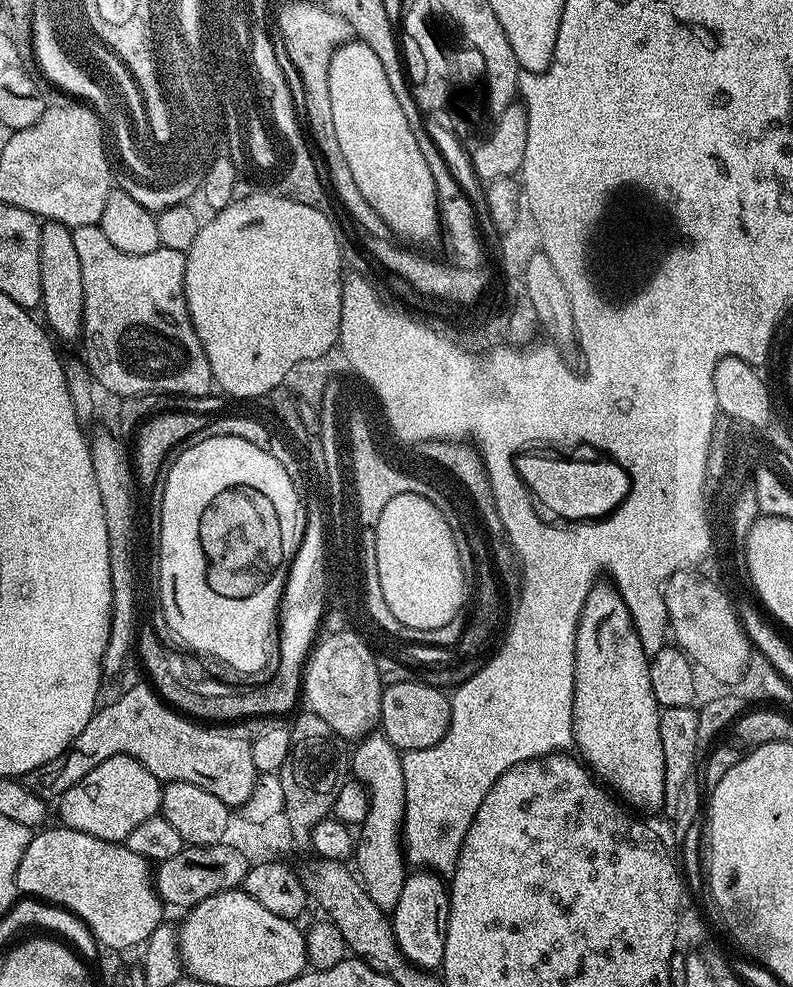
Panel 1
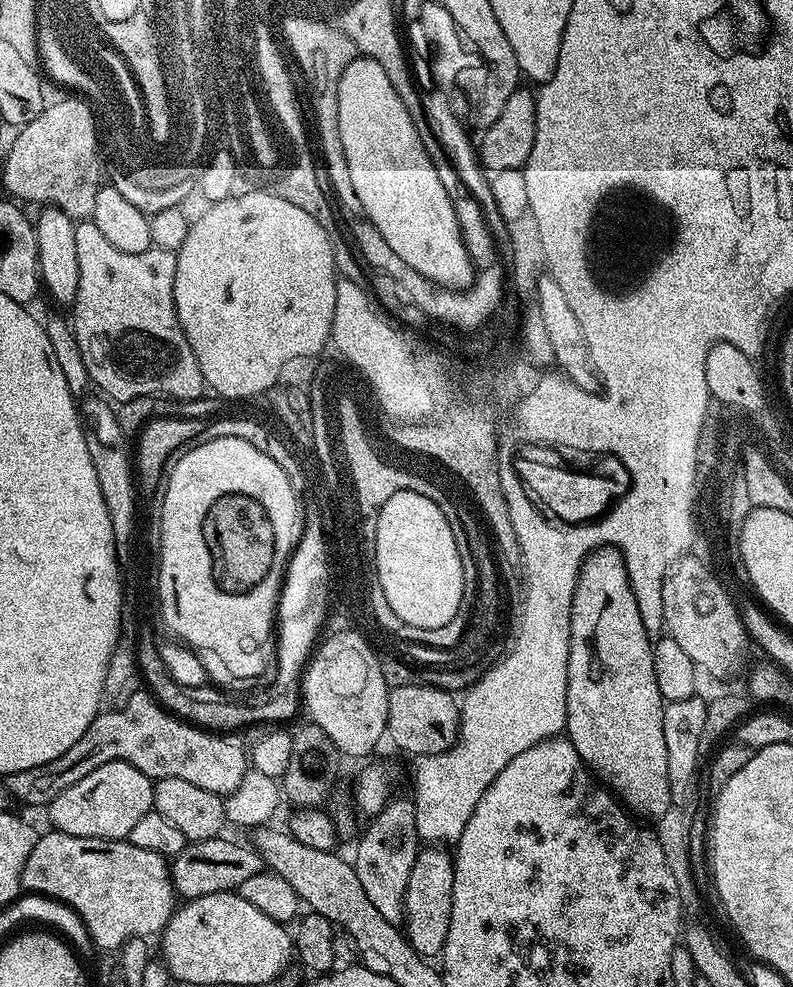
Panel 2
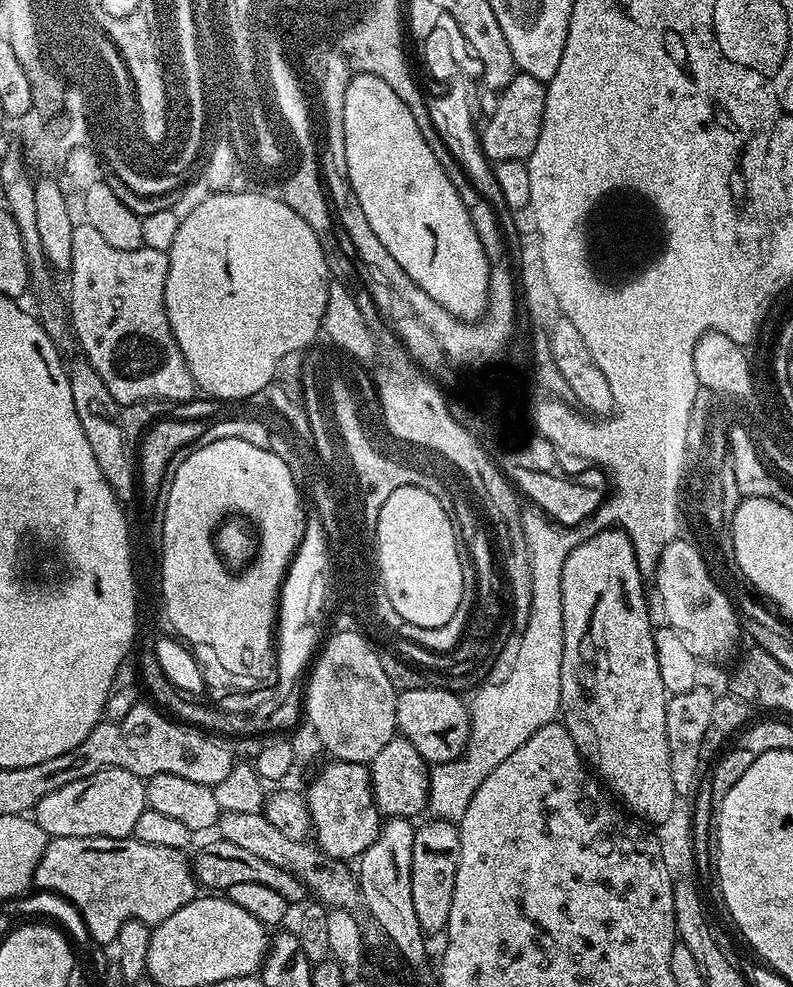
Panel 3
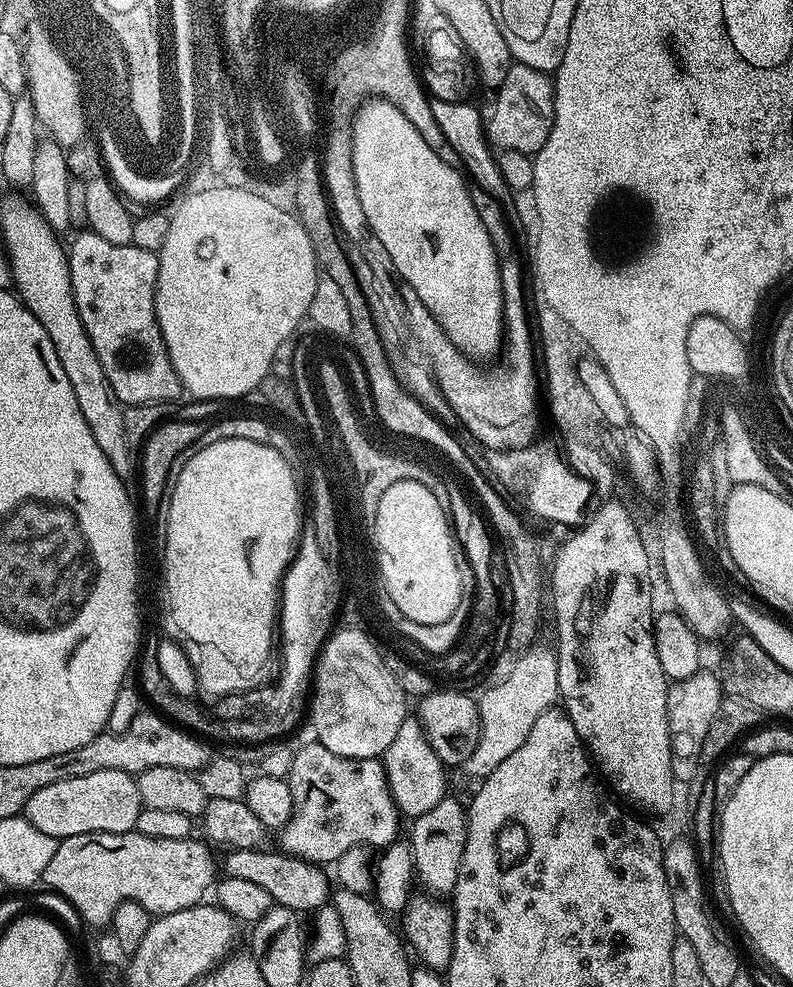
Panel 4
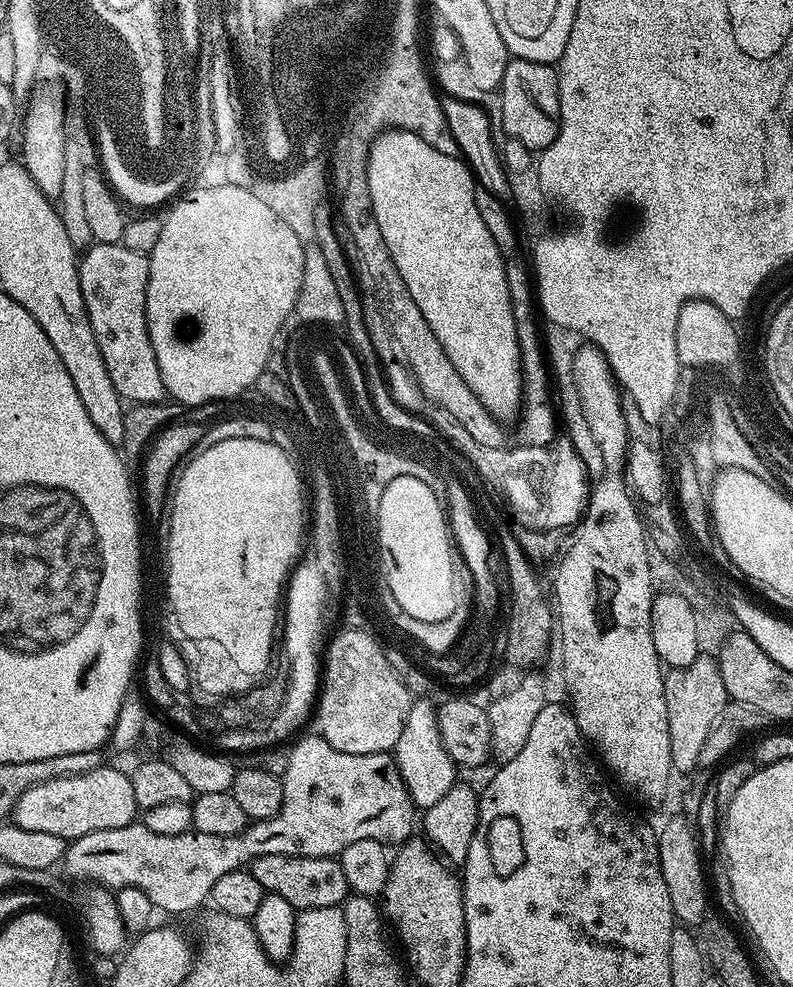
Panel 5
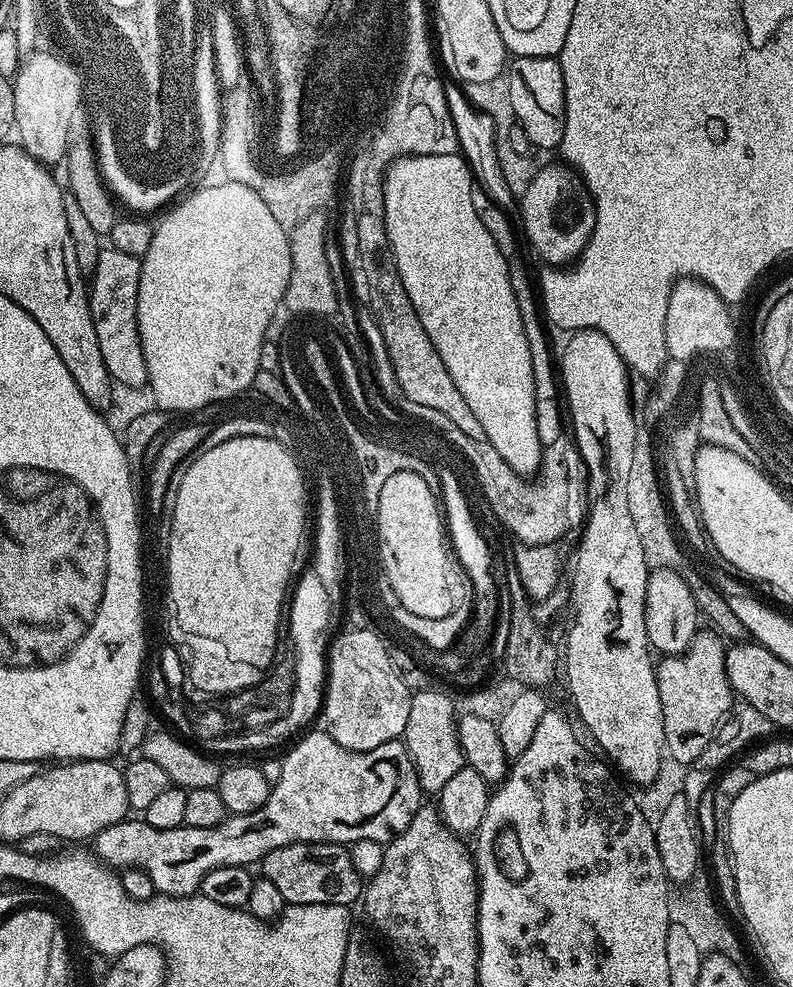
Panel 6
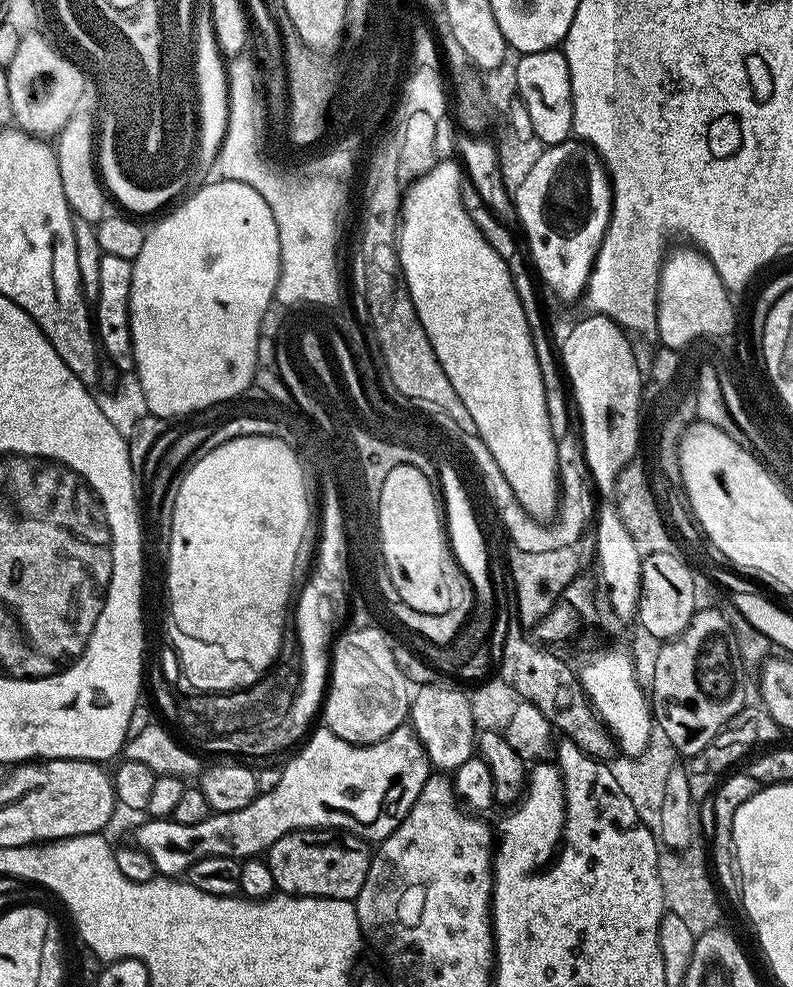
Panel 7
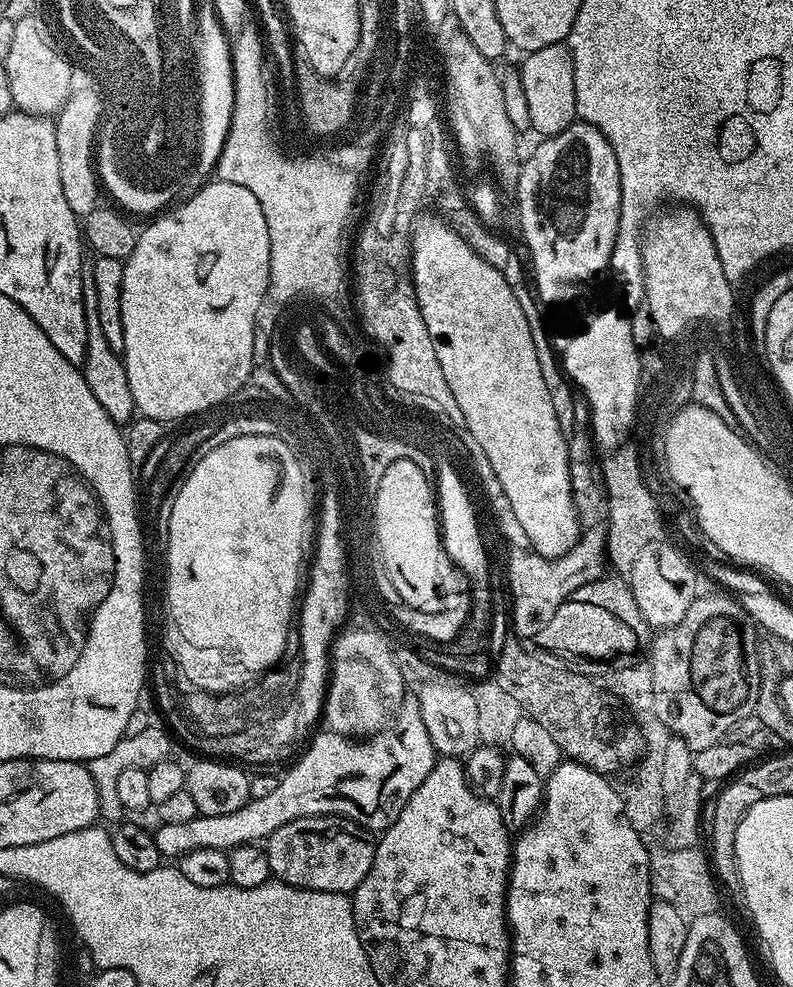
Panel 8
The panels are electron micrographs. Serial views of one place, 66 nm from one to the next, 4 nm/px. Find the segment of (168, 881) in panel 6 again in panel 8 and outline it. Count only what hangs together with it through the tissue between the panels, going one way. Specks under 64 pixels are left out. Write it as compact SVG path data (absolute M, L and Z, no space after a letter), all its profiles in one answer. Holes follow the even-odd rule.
M416 698L405 699L387 727L367 738L349 738L331 730L323 731L311 737L310 743L299 753L300 761L288 773L280 776L278 786L274 786L274 791L266 794L266 798L249 799L248 803L234 810L234 814L217 816L197 814L190 822L160 824L158 830L155 829L154 835L161 857L179 858L190 850L199 848L231 850L243 844L264 842L270 834L274 834L274 830L278 830L278 826L286 826L286 822L292 822L294 818L303 816L329 818L341 816L341 821L358 824L373 834L379 834L396 821L398 814L402 814L402 806L406 806L410 794L414 794L414 790L422 786L422 778L430 774L438 759L437 750L432 745L422 714L419 713L419 702Z

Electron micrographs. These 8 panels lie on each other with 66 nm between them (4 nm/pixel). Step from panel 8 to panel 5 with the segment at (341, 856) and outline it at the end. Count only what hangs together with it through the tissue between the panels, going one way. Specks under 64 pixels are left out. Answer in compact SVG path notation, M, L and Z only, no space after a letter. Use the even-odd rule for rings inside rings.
M266 854L252 861L250 870L258 882L262 882L265 893L273 892L297 910L306 908L335 908L343 905L350 895L346 876L339 859L330 856L279 856Z

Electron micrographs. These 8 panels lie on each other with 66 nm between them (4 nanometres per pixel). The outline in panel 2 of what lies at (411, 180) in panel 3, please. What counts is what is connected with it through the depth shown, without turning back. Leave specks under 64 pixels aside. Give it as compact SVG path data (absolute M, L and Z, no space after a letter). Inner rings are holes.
M357 56L346 66L340 80L336 81L336 86L338 114L335 123L340 131L340 141L342 142L342 150L344 151L346 166L350 174L350 182L354 186L354 194L358 194L360 212L366 217L367 223L373 224L378 230L378 234L382 234L386 246L390 246L390 250L394 250L394 254L398 254L398 258L402 258L408 266L414 266L414 270L418 270L418 274L430 278L434 283L442 285L443 288L463 290L470 287L474 279L474 265L464 245L458 218L454 214L454 206L450 202L449 194L446 194L445 187L442 186L441 179L438 178L438 172L434 168L430 154L427 153L426 146L422 144L422 140L419 138L418 130L415 128L415 122L410 116L410 111L403 105L398 94L395 93L382 66L368 56Z

